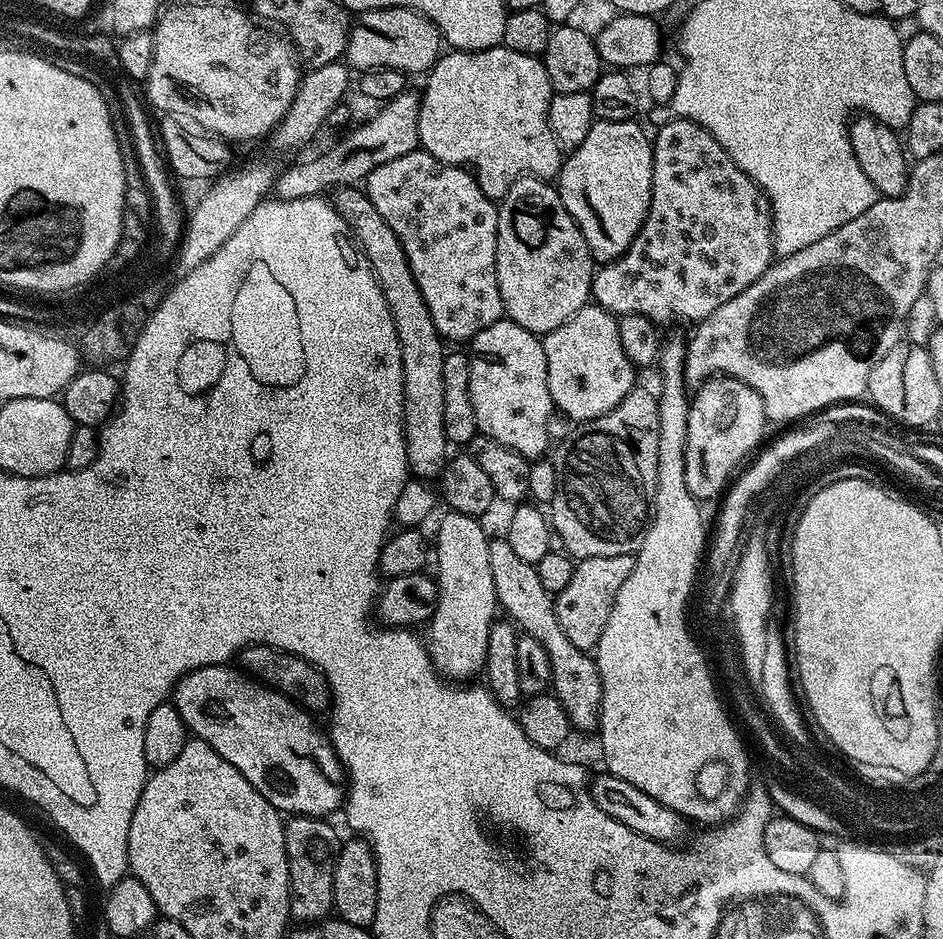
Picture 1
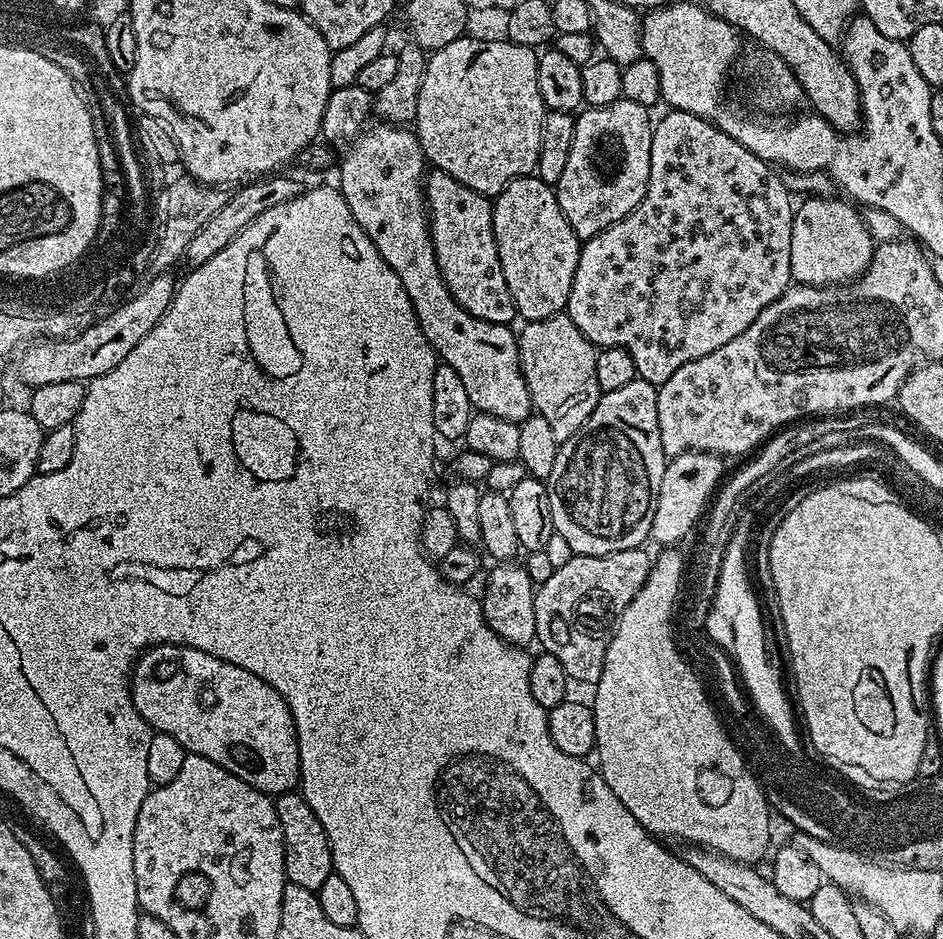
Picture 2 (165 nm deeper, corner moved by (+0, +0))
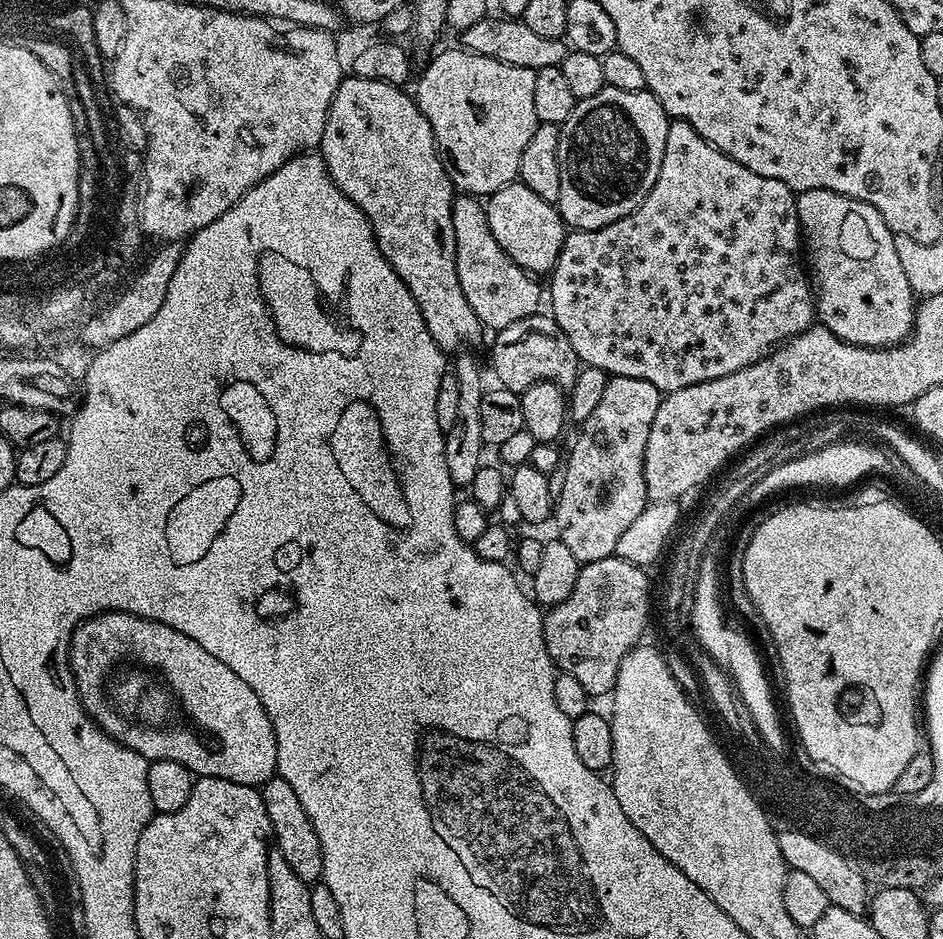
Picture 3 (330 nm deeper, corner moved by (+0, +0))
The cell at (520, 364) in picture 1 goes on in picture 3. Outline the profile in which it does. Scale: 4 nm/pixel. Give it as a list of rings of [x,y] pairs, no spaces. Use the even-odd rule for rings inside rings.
[[[349,75],[341,80],[328,111],[326,130],[322,130],[318,155],[338,190],[342,190],[342,194],[350,198],[362,214],[366,214],[374,230],[378,250],[386,262],[390,262],[398,278],[402,278],[414,302],[418,302],[418,310],[422,310],[422,322],[426,322],[426,330],[430,330],[430,338],[434,338],[445,354],[452,354],[465,346],[472,346],[468,344],[478,343],[482,325],[470,302],[466,302],[466,294],[462,294],[462,286],[456,277],[452,180],[436,151],[430,122],[415,99],[404,91],[403,87],[361,76]]]

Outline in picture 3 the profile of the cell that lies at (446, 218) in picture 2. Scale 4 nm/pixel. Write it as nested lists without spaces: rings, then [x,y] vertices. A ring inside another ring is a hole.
[[[460,194],[452,201],[452,221],[454,222],[454,242],[456,243],[456,277],[462,286],[462,294],[466,294],[466,302],[470,302],[474,314],[478,314],[481,325],[485,329],[499,330],[518,322],[527,316],[537,315],[541,311],[542,284],[537,277],[527,272],[502,246],[498,246],[498,238],[490,234],[490,222],[485,205],[477,197]]]

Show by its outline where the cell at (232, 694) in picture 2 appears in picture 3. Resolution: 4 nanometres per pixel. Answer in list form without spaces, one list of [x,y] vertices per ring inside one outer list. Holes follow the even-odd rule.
[[[100,612],[92,616],[89,620],[84,620],[72,632],[72,641],[68,647],[68,662],[72,666],[72,673],[76,679],[76,689],[80,695],[80,701],[84,704],[84,709],[92,717],[92,723],[104,729],[107,736],[112,736],[122,746],[142,754],[149,762],[153,760],[169,760],[170,762],[182,762],[186,770],[192,772],[193,777],[213,776],[214,778],[226,778],[230,782],[238,782],[242,786],[255,788],[262,786],[272,776],[277,775],[276,763],[278,762],[278,746],[274,738],[274,726],[270,722],[267,710],[258,702],[258,694],[226,666],[226,662],[218,662],[214,654],[202,650],[194,638],[186,638],[178,630],[166,626],[162,622],[154,622],[150,618],[142,618],[134,614],[125,612]]]

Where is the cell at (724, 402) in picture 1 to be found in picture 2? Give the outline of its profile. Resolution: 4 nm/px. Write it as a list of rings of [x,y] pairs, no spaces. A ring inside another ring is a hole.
[[[683,452],[677,456],[671,457],[665,463],[664,473],[662,474],[662,486],[658,490],[656,499],[656,509],[652,519],[651,539],[657,540],[660,546],[676,546],[683,536],[688,536],[692,532],[692,527],[700,520],[700,515],[705,515],[718,485],[721,483],[720,475],[724,472],[725,461],[721,457],[714,455],[712,452]]]

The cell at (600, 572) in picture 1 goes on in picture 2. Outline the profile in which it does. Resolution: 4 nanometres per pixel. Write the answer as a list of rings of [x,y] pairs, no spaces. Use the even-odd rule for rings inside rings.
[[[643,547],[630,550],[618,550],[614,554],[605,556],[572,555],[566,566],[558,566],[554,574],[550,574],[547,582],[542,582],[535,589],[534,613],[537,623],[535,643],[543,651],[554,654],[558,662],[562,662],[562,670],[568,675],[569,681],[595,686],[602,674],[602,666],[606,658],[608,643],[612,637],[612,629],[617,620],[630,606],[630,602],[638,594],[638,590],[648,578],[648,571],[652,569],[653,557],[644,553]]]

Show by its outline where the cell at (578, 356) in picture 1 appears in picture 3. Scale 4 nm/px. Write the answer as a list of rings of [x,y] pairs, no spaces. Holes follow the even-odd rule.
[[[537,314],[527,316],[510,326],[499,329],[495,333],[496,341],[492,344],[492,372],[497,376],[499,387],[509,388],[512,392],[525,392],[530,386],[534,386],[543,380],[554,382],[558,387],[568,390],[576,381],[580,373],[581,362],[574,354],[574,346],[570,346],[570,338],[562,334],[558,322],[553,320],[551,315]]]

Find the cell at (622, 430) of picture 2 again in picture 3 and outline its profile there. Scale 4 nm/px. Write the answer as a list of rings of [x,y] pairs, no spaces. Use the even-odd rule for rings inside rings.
[[[611,377],[606,386],[606,391],[602,393],[602,399],[598,402],[598,407],[594,409],[594,414],[590,414],[590,418],[586,418],[579,429],[579,432],[581,431],[580,437],[573,442],[572,453],[569,456],[567,453],[566,466],[568,462],[568,469],[564,472],[564,481],[561,482],[560,488],[558,484],[558,495],[554,500],[554,521],[556,520],[556,528],[560,531],[557,532],[559,540],[570,549],[570,554],[574,554],[574,558],[580,561],[581,565],[613,555],[618,546],[618,538],[622,538],[622,533],[630,527],[630,522],[634,522],[634,518],[638,518],[638,514],[642,514],[642,510],[648,507],[650,503],[646,490],[646,478],[644,477],[644,455],[650,438],[650,426],[654,422],[654,414],[658,410],[661,399],[662,393],[654,386],[650,386],[650,382],[642,382],[642,378]]]

